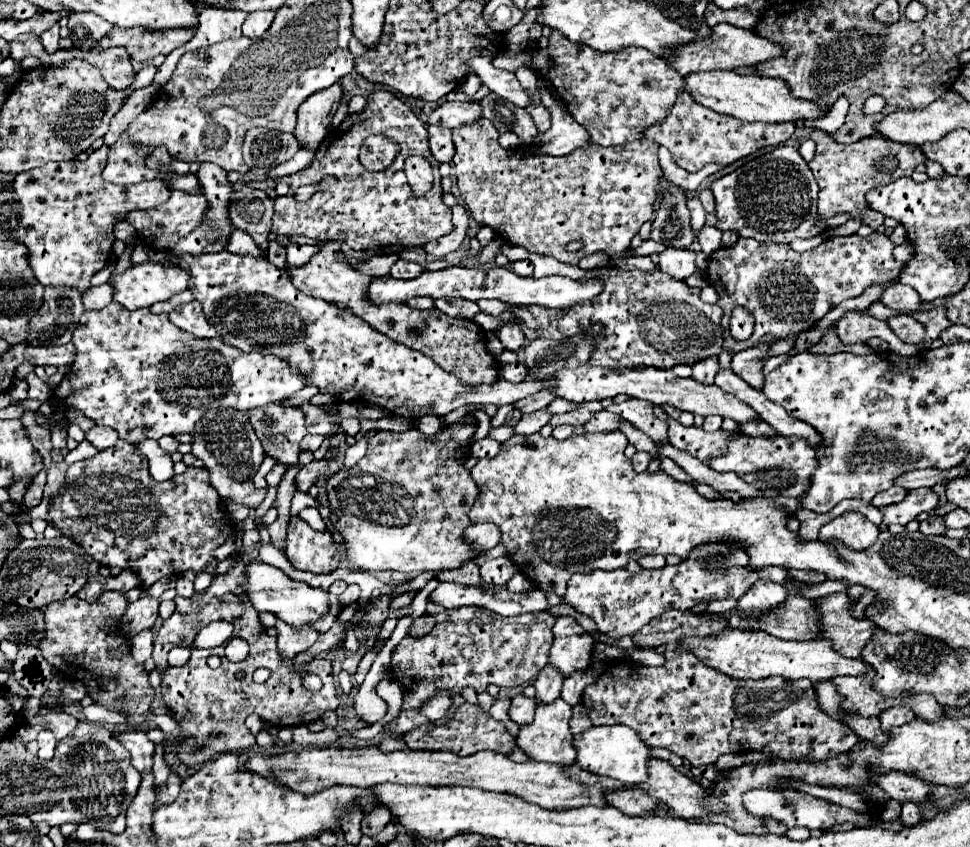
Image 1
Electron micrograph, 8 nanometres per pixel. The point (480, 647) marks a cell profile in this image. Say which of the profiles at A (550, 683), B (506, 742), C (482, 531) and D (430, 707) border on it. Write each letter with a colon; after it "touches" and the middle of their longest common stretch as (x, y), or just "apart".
A: touches (539, 671)
B: touches (414, 727)
C: apart
D: touches (427, 700)

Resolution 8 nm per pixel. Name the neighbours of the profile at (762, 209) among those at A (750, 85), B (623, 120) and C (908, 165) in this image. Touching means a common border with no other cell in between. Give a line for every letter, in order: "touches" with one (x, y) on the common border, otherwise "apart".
A: apart
B: apart
C: touches (817, 198)

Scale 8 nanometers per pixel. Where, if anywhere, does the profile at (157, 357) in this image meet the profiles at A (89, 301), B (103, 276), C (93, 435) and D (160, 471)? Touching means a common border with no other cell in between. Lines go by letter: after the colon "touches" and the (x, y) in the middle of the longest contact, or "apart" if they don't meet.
A: touches (99, 309)
B: apart
C: touches (112, 428)
D: touches (146, 439)

